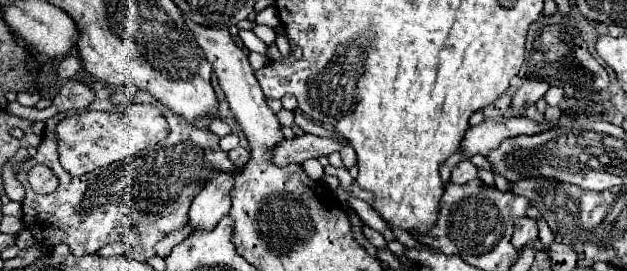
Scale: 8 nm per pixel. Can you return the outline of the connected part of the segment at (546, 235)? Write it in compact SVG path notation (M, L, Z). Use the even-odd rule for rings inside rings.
M540 217L538 219L538 229L540 229L540 241L542 241L542 251L548 253L550 251L550 245L554 243L554 233L550 231L550 227L546 225L546 221Z

